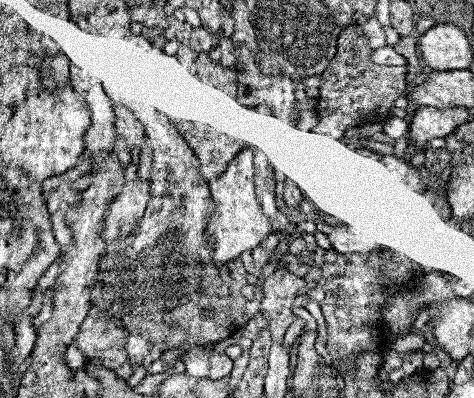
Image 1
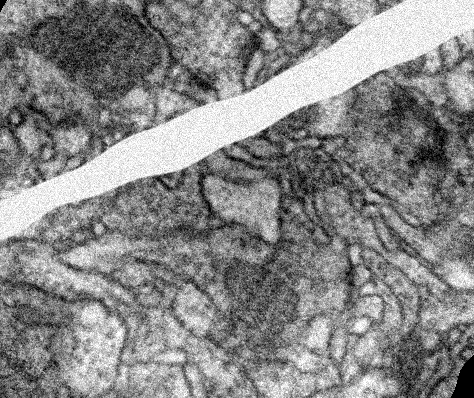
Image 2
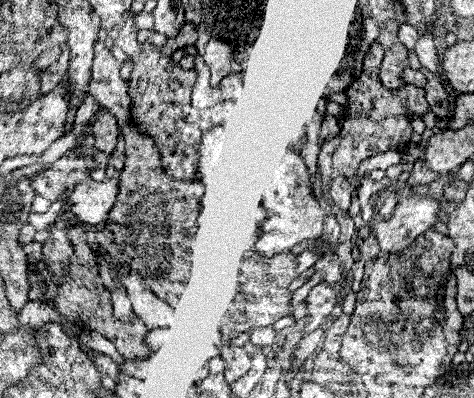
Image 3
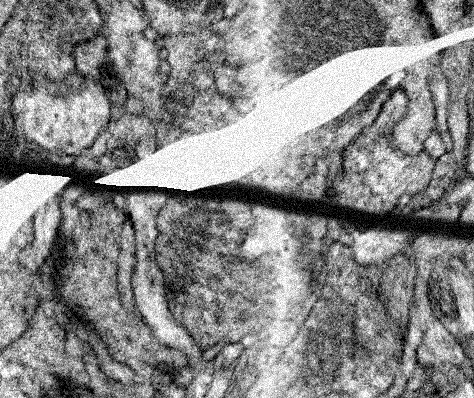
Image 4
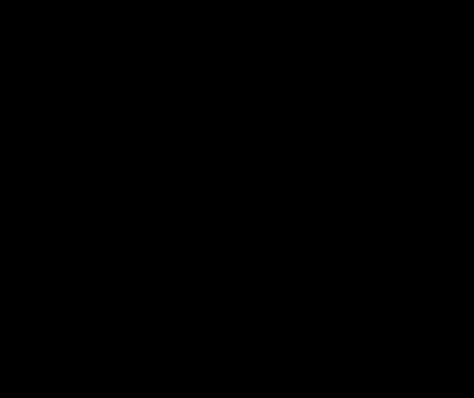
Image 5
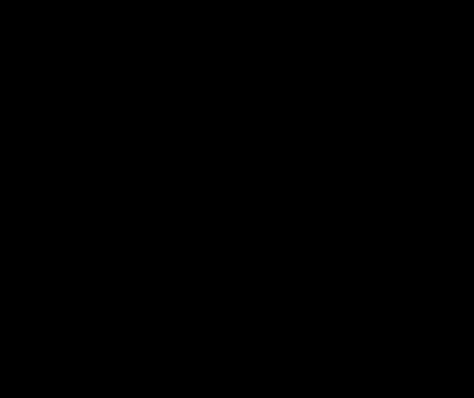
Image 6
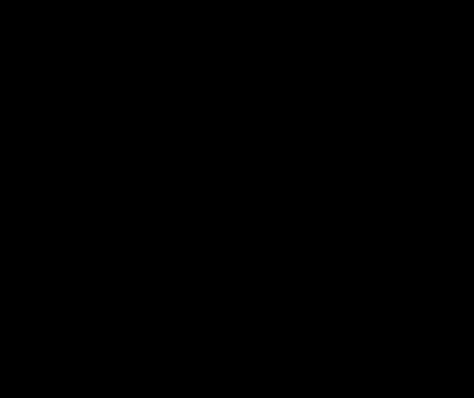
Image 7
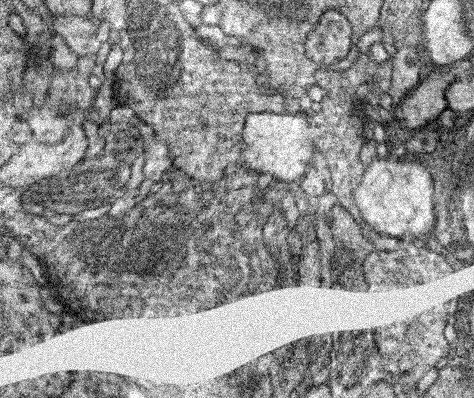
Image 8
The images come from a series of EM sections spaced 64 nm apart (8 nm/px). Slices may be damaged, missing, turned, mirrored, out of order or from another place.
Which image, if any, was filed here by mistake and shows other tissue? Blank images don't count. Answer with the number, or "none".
none

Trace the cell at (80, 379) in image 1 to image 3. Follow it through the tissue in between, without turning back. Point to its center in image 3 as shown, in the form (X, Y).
(107, 366)

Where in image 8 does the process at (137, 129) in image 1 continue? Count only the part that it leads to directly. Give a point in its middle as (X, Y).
(158, 164)

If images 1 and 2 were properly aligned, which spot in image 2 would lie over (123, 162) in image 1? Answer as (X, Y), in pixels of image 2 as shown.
(151, 291)

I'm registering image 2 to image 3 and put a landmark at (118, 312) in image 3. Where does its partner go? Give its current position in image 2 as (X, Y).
(301, 367)

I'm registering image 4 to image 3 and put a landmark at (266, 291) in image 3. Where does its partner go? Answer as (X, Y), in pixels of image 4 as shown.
(237, 301)

